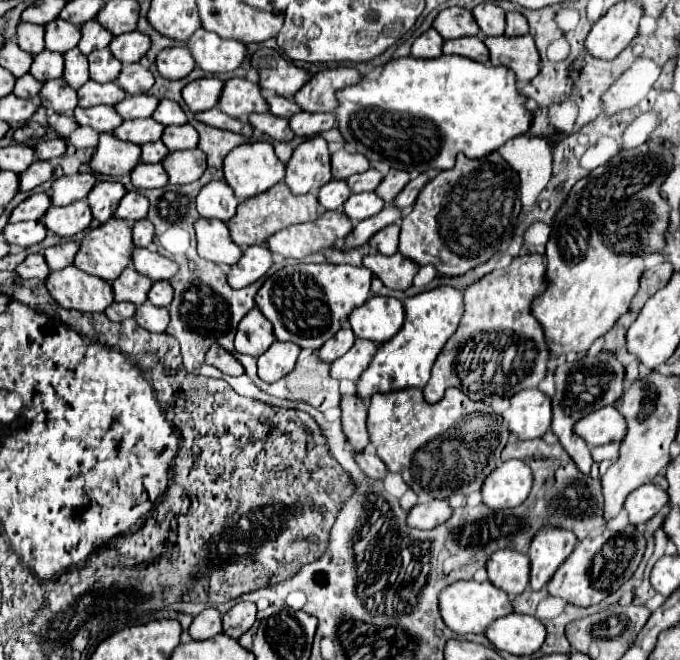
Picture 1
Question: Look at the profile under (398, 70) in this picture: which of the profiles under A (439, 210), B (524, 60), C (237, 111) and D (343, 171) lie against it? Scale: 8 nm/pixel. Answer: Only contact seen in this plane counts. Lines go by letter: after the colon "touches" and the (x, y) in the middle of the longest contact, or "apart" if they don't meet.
A: touches (467, 157)
B: touches (506, 67)
C: apart
D: touches (360, 153)

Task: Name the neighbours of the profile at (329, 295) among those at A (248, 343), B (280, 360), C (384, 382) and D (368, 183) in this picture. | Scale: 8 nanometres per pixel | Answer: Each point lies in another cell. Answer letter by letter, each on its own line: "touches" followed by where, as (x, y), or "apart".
A: touches (268, 320)
B: touches (290, 341)
C: apart
D: apart

